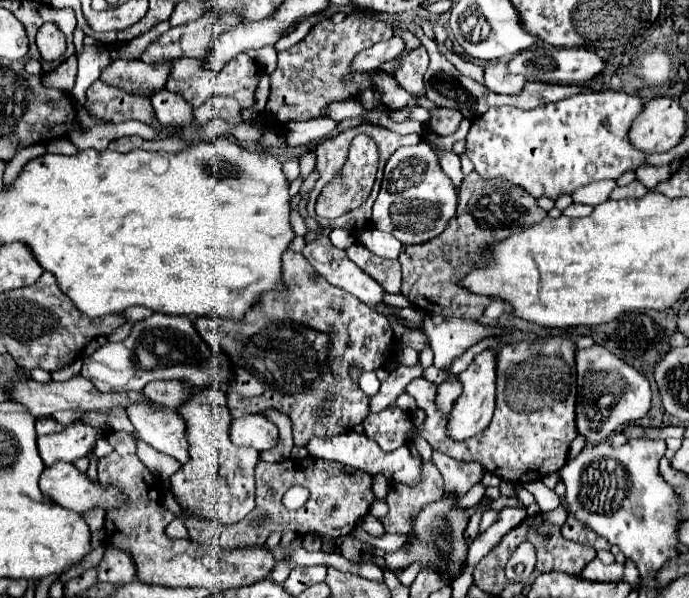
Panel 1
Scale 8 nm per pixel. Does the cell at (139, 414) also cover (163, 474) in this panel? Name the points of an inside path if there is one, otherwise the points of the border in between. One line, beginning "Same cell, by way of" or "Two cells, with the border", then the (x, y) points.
Two cells, with the border (137, 439), (144, 441), (157, 451), (165, 453), (165, 455), (174, 457), (182, 464)

